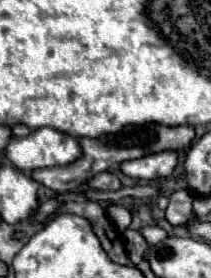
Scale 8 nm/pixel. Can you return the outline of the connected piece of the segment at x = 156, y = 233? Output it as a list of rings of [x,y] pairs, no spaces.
[[[142,226],[138,232],[146,238],[146,242],[148,242],[150,246],[152,246],[152,244],[158,244],[160,240],[166,238],[166,232],[164,232],[162,228],[158,228],[158,226]]]

